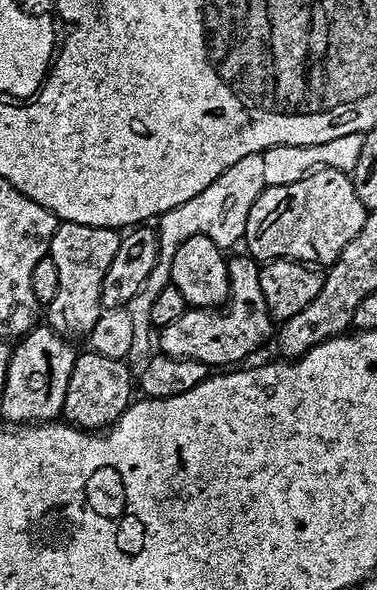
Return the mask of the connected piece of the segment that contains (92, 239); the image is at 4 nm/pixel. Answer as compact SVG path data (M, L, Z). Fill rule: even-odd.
M64 221L56 225L58 227L53 235L51 231L47 239L47 255L55 261L55 269L59 269L59 289L55 289L55 297L47 305L47 323L60 335L84 336L101 316L103 281L115 259L122 236L111 227L92 227L86 223Z

